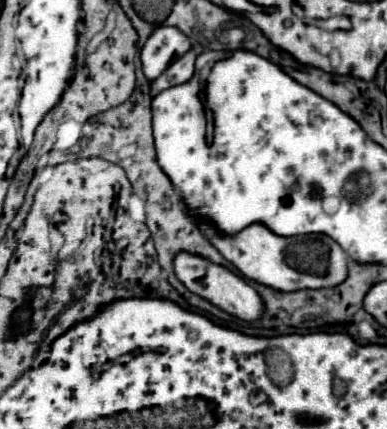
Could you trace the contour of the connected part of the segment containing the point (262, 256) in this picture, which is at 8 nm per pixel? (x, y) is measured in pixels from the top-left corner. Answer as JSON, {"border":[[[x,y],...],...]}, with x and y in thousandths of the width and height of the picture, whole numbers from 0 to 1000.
{"border":[[[514,517],[514,536],[592,611],[607,615],[607,625],[628,643],[726,681],[871,667],[891,653],[902,629],[902,597],[860,555],[840,545],[721,555],[716,545],[700,545],[690,527],[669,527],[669,517],[659,527],[628,531],[618,545],[597,545],[597,555],[576,555],[576,545],[566,545],[566,536],[545,527],[545,517]]]}

